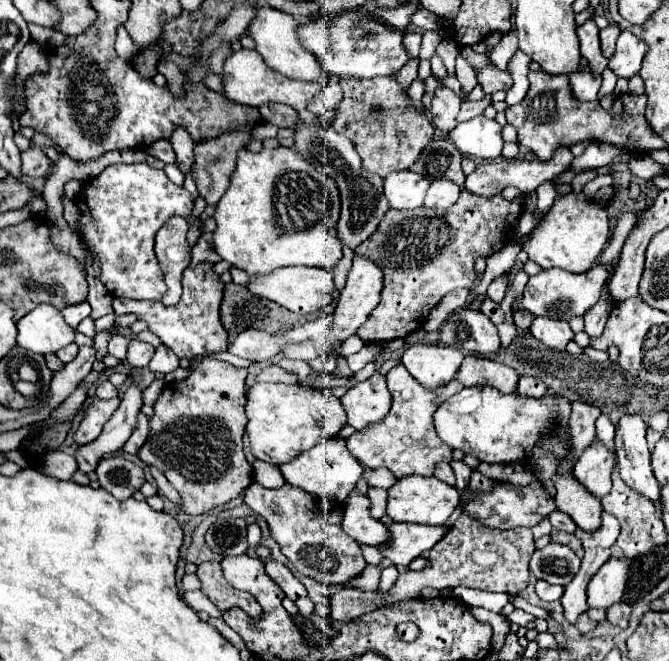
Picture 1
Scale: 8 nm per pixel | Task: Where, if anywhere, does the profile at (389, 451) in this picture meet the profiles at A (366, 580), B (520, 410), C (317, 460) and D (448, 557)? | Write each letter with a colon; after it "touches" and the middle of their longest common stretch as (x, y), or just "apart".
A: apart
B: touches (434, 423)
C: touches (352, 455)
D: apart

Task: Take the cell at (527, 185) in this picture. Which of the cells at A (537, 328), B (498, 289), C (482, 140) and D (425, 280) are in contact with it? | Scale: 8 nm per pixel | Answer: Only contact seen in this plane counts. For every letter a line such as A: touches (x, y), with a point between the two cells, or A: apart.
A: apart
B: apart
C: touches (495, 158)
D: touches (480, 195)

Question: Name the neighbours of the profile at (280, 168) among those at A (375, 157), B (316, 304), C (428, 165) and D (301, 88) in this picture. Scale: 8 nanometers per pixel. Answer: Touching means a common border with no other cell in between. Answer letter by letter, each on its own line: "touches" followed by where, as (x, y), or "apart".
A: apart
B: touches (293, 265)
C: apart
D: apart

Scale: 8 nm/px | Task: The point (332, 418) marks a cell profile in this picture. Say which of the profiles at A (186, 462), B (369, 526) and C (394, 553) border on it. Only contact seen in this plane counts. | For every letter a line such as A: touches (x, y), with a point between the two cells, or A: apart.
A: touches (244, 410)
B: apart
C: apart

